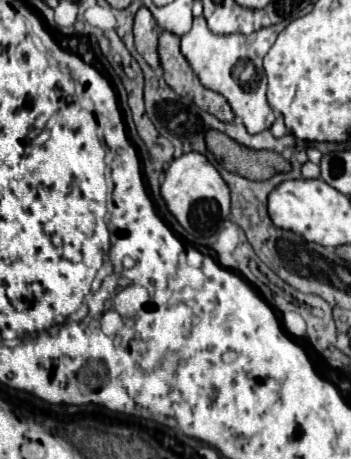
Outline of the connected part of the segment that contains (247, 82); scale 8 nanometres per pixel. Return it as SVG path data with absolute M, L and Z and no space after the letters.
M291 16L270 28L262 28L260 32L254 32L250 36L244 34L228 34L228 36L216 36L208 30L206 20L194 18L194 26L188 34L182 36L182 54L192 66L194 74L200 78L200 82L222 94L234 114L244 122L246 130L252 134L258 134L262 130L268 130L274 124L274 112L266 102L266 74L262 68L262 58L274 44L276 36L284 26L291 21Z

